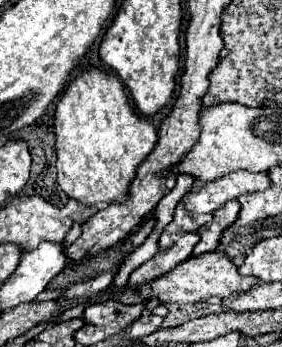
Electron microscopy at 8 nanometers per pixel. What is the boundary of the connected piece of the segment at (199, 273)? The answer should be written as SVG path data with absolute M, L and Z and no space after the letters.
M211 252L209 256L191 256L191 258L187 258L183 264L173 268L167 276L161 276L161 278L149 282L147 286L141 286L139 294L145 300L155 296L155 298L159 298L161 304L167 304L167 302L195 304L195 302L207 302L211 298L225 300L225 298L229 298L233 294L247 292L257 284L259 284L257 278L241 276L237 272L237 266L223 252Z

